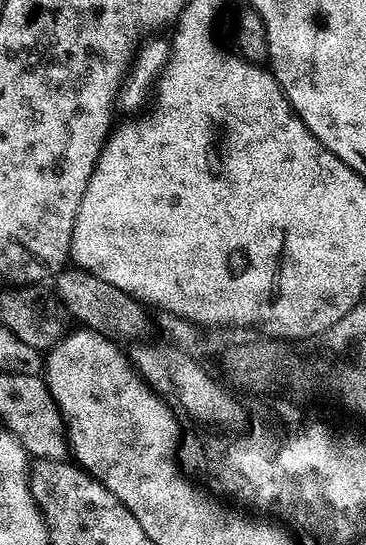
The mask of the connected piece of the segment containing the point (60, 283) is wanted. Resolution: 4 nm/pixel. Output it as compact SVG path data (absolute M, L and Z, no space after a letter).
M66 269L61 272L60 275L56 276L55 284L57 283L57 288L55 288L55 294L58 299L60 299L61 304L65 307L65 311L74 320L77 319L82 328L97 331L101 335L106 335L108 339L114 341L122 341L121 339L132 340L134 337L132 335L137 335L145 327L145 311L140 307L142 304L138 302L132 294L124 291L123 289L115 289L115 285L111 285L108 281L102 281L100 277L95 277L90 273L90 271L83 271L80 269Z

